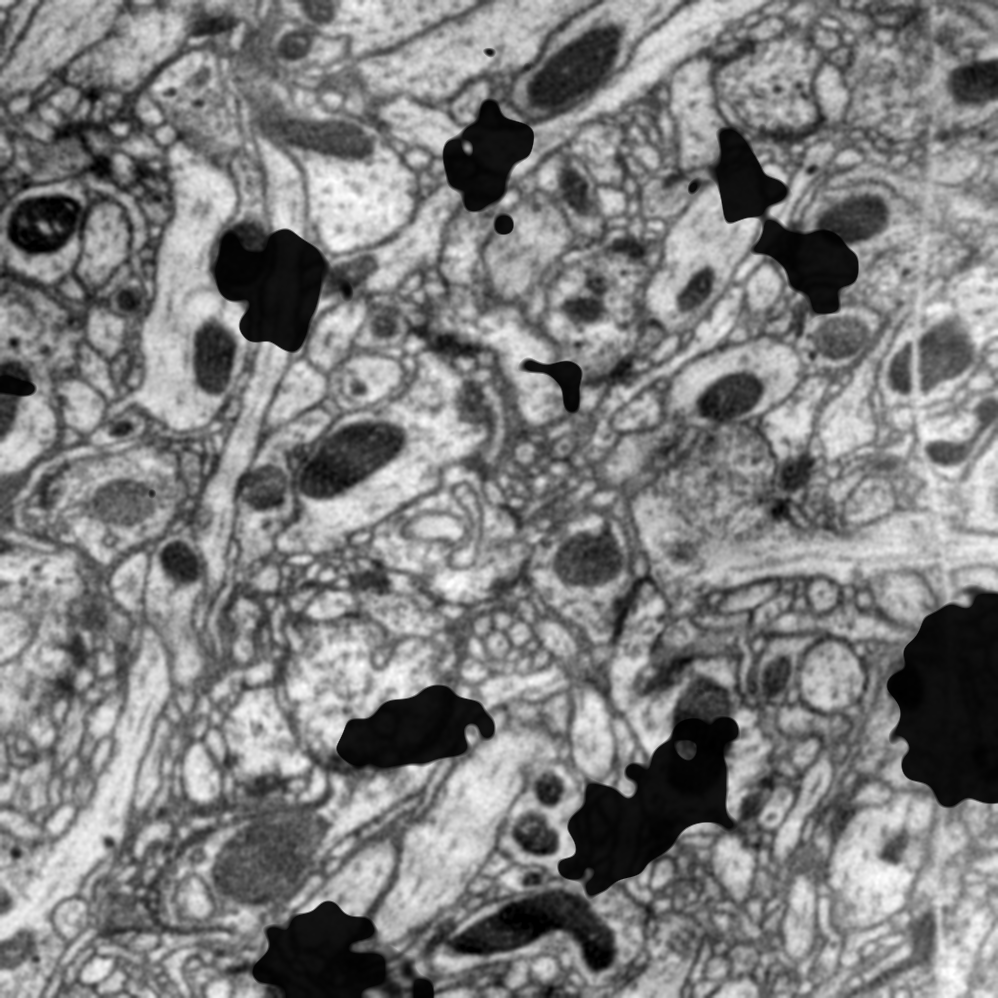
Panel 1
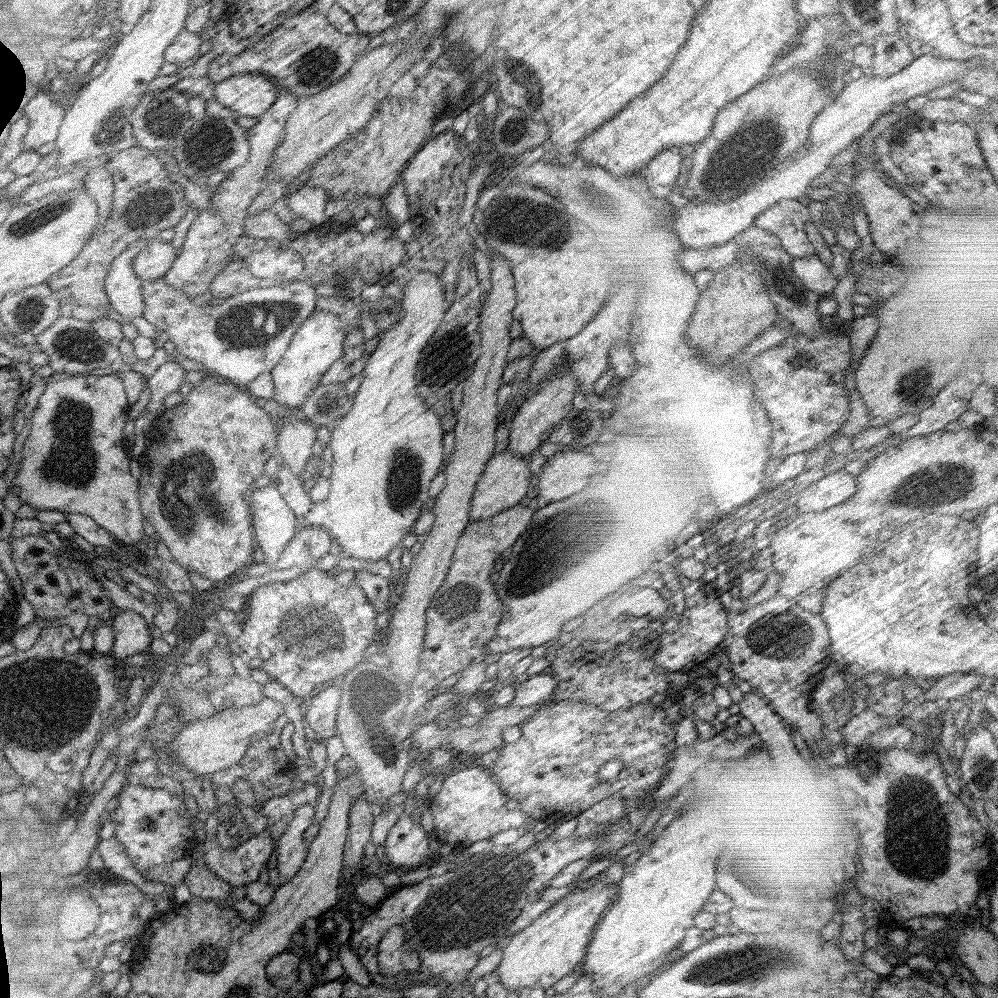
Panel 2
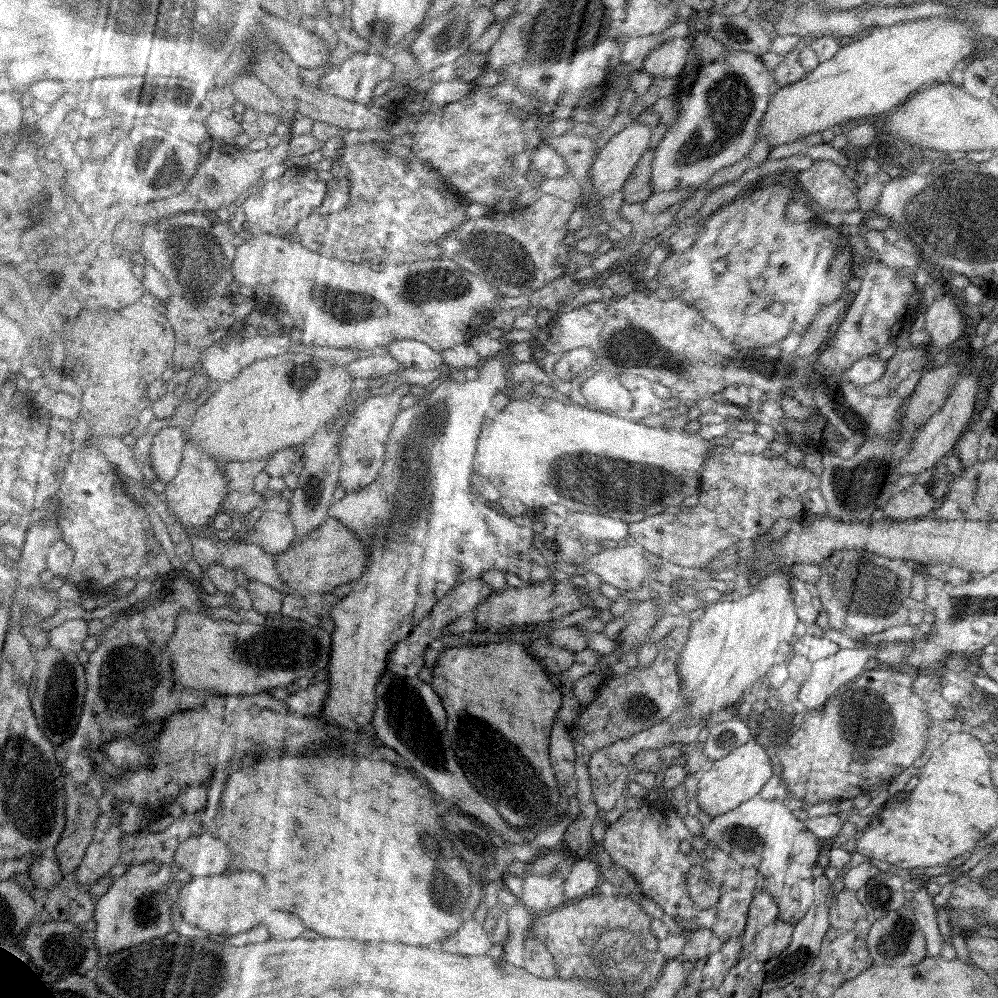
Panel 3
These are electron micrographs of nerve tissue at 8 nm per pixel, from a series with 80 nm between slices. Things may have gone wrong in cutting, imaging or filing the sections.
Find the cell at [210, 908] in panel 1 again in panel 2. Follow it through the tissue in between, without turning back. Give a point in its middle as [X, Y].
[394, 957]

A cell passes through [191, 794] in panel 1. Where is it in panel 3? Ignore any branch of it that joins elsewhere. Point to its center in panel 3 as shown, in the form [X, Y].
[942, 321]

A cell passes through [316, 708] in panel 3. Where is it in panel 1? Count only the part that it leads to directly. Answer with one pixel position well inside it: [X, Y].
[475, 96]

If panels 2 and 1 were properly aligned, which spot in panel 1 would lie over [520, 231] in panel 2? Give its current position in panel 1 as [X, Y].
[304, 138]

